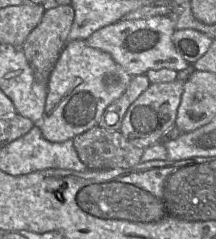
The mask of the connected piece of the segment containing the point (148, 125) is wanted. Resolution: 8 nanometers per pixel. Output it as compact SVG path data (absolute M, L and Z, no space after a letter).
M174 80L166 83L151 83L129 106L120 127L121 134L134 146L148 148L161 141L162 136L175 127L178 107L183 94L184 82Z

